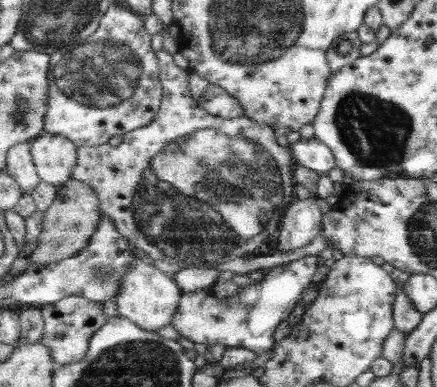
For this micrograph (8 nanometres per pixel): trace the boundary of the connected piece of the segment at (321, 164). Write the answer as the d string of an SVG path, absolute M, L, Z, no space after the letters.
M315 136L300 138L290 146L296 163L315 170L319 175L328 175L337 166L337 159L331 147L320 142Z

